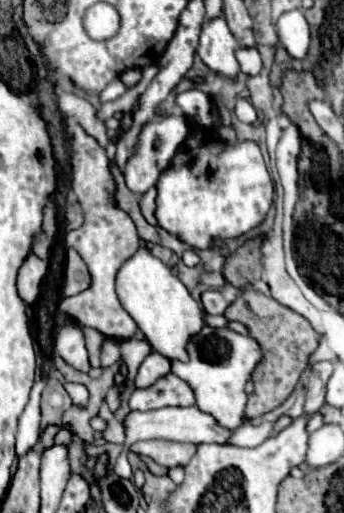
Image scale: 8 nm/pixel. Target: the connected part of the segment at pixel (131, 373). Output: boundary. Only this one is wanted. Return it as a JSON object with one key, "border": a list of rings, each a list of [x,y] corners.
{"border":[[[122,340],[120,342],[120,352],[122,352],[122,360],[128,366],[128,384],[134,380],[138,366],[142,364],[142,360],[152,352],[152,346],[146,340]]]}

